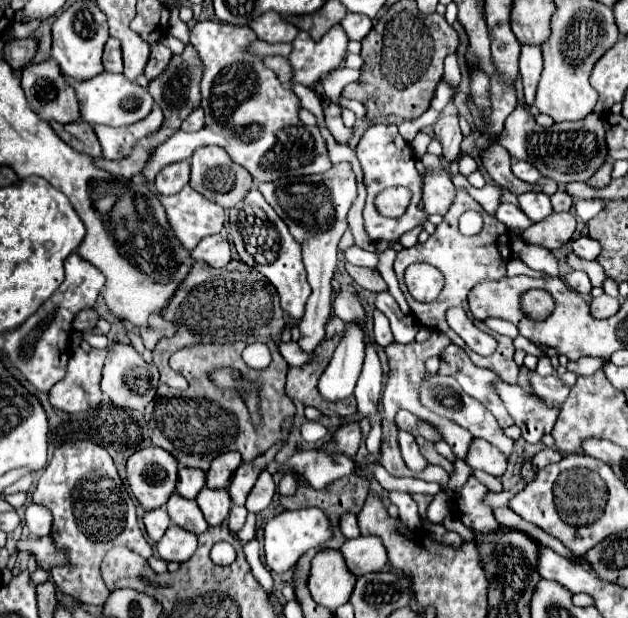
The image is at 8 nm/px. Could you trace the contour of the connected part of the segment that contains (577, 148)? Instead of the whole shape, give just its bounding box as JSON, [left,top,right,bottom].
[497,105,607,185]

